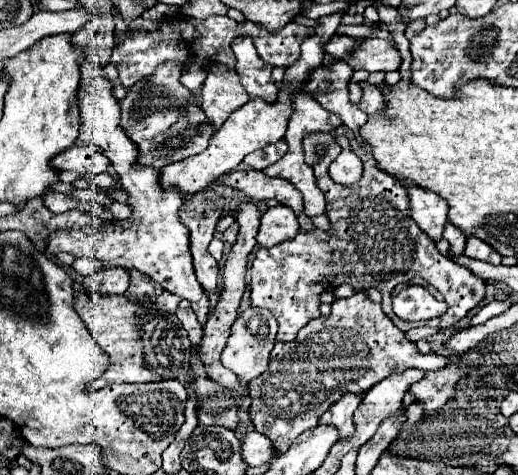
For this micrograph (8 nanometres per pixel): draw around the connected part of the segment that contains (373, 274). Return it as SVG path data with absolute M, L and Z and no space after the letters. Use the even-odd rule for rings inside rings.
M339 126L337 134L313 132L303 138L305 162L313 168L315 182L327 200L331 232L315 228L311 232L299 232L293 240L283 242L281 246L257 248L251 266L251 304L267 308L275 316L279 324L279 342L291 342L309 320L321 316L319 296L325 290L335 290L343 282L355 284L355 288L379 288L379 284L385 284L387 278L403 274L421 276L429 286L441 292L449 306L449 310L439 316L443 328L455 326L469 314L469 310L481 304L485 298L485 282L465 266L459 266L451 258L439 254L435 244L411 218L407 188L397 178L375 166L373 156L361 148L347 126ZM337 134L345 134L349 138L353 152L363 162L363 178L357 184L341 186L329 178L329 164L341 152L341 146L335 142ZM317 144L327 148L327 154L321 158L315 152Z

